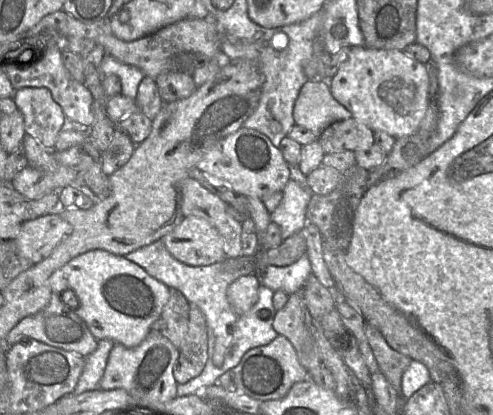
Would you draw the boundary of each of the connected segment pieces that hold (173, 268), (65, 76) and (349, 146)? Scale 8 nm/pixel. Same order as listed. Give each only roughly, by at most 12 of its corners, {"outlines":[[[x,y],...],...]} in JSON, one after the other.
{"outlines":[[[162,239],[125,257],[204,314],[207,362],[177,385],[198,395],[277,337],[274,292],[243,315],[228,286],[256,267],[189,266]],[[61,42],[17,48],[1,67],[15,90],[48,88],[68,121],[91,127],[94,98]],[[354,117],[319,136],[325,154],[366,150],[374,131]]]}

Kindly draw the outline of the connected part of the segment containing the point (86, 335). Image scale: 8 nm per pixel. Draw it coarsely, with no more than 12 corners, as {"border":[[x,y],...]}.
{"border":[[54,293],[46,307],[20,320],[8,347],[37,340],[52,347],[94,352],[98,340]]}

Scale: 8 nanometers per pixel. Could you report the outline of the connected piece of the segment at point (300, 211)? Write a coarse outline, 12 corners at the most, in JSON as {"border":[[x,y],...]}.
{"border":[[293,180],[270,213],[283,240],[306,227],[312,195]]}

